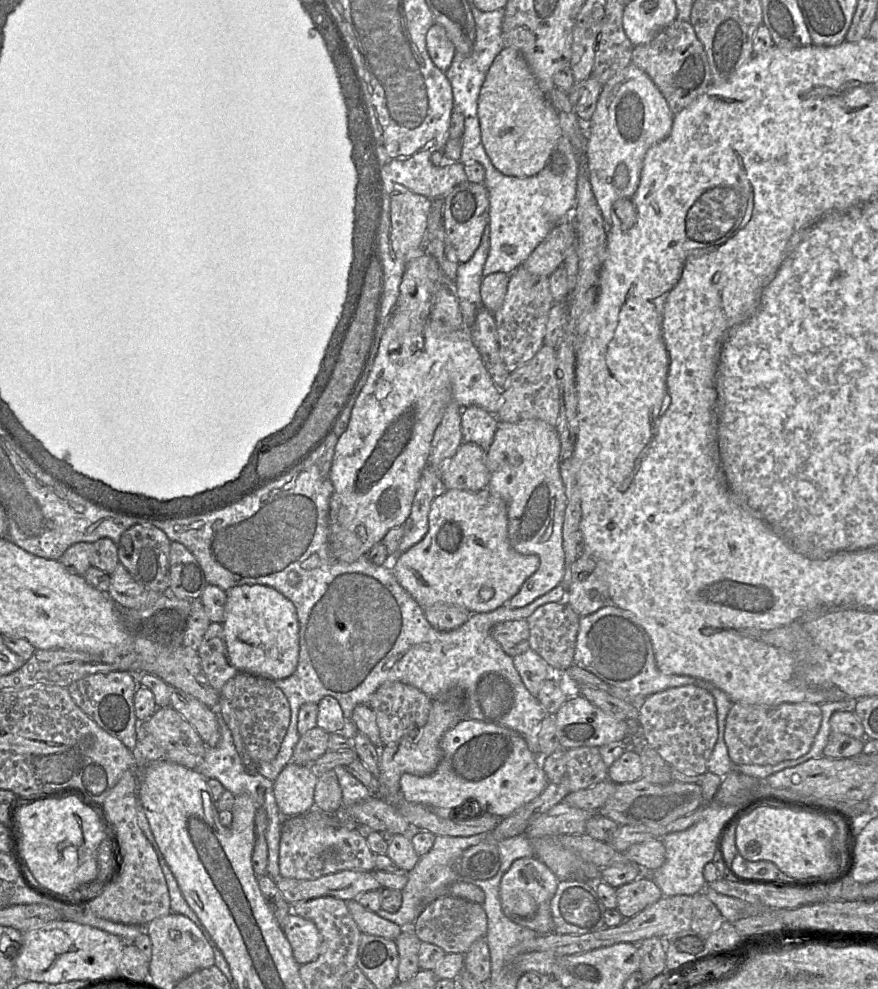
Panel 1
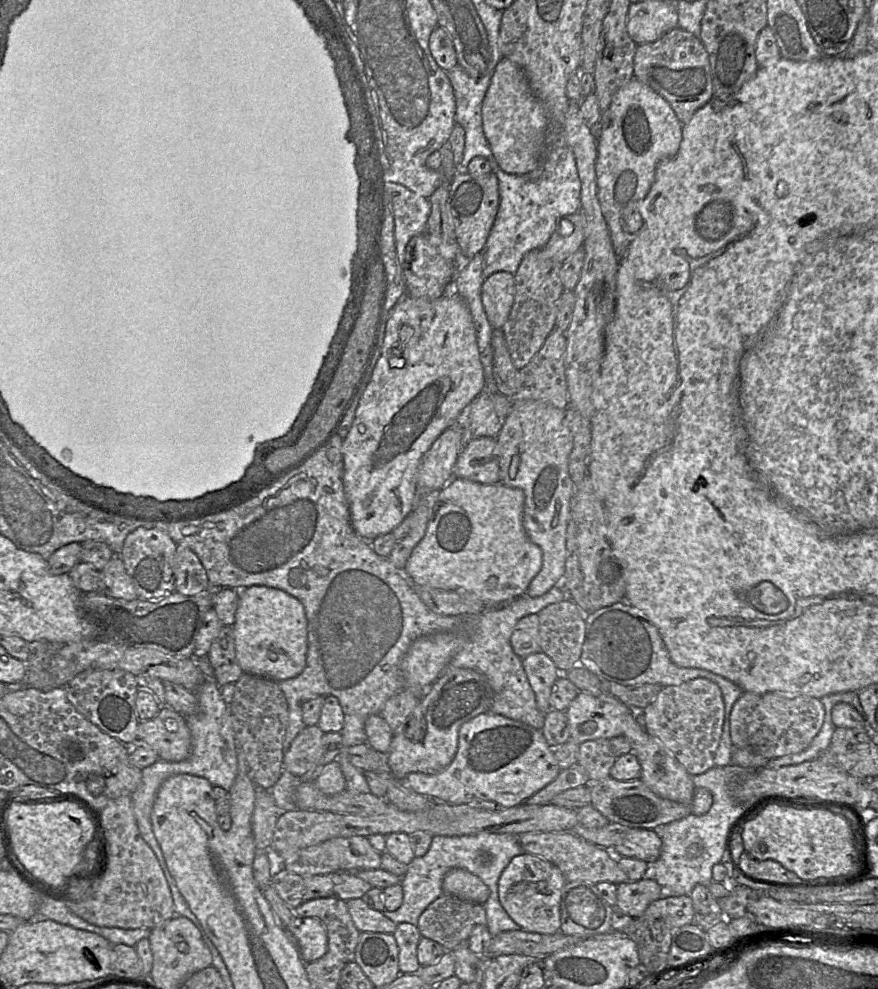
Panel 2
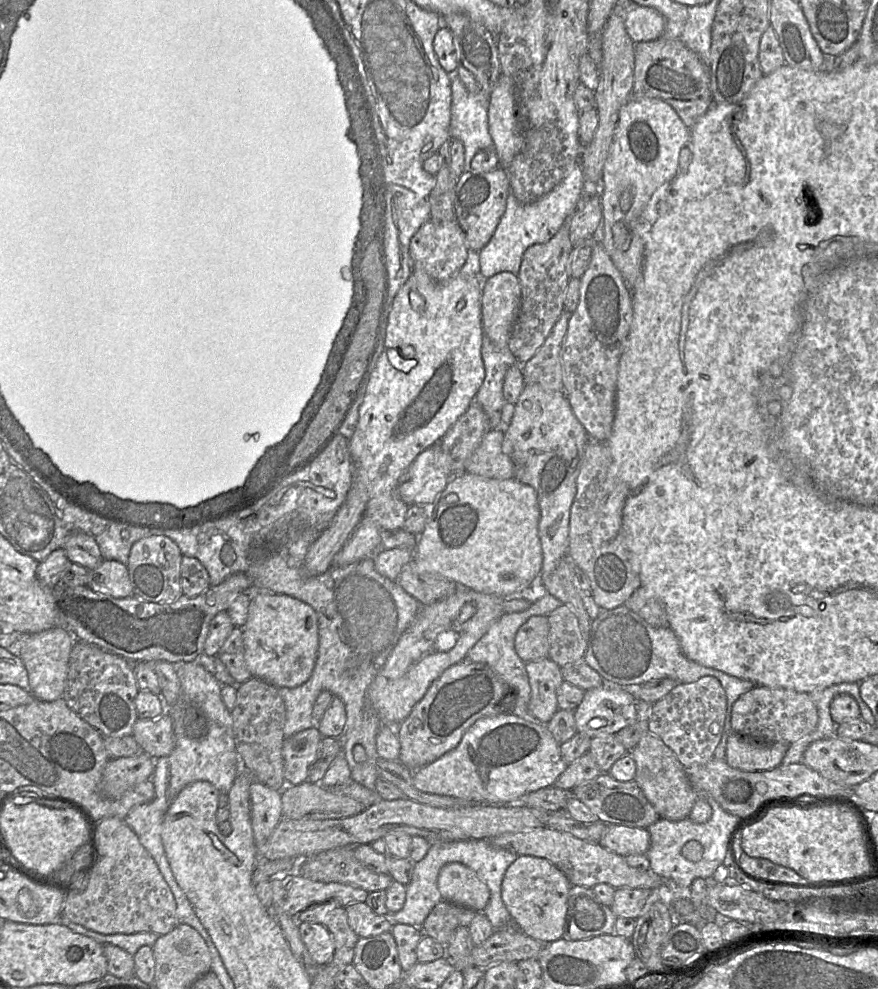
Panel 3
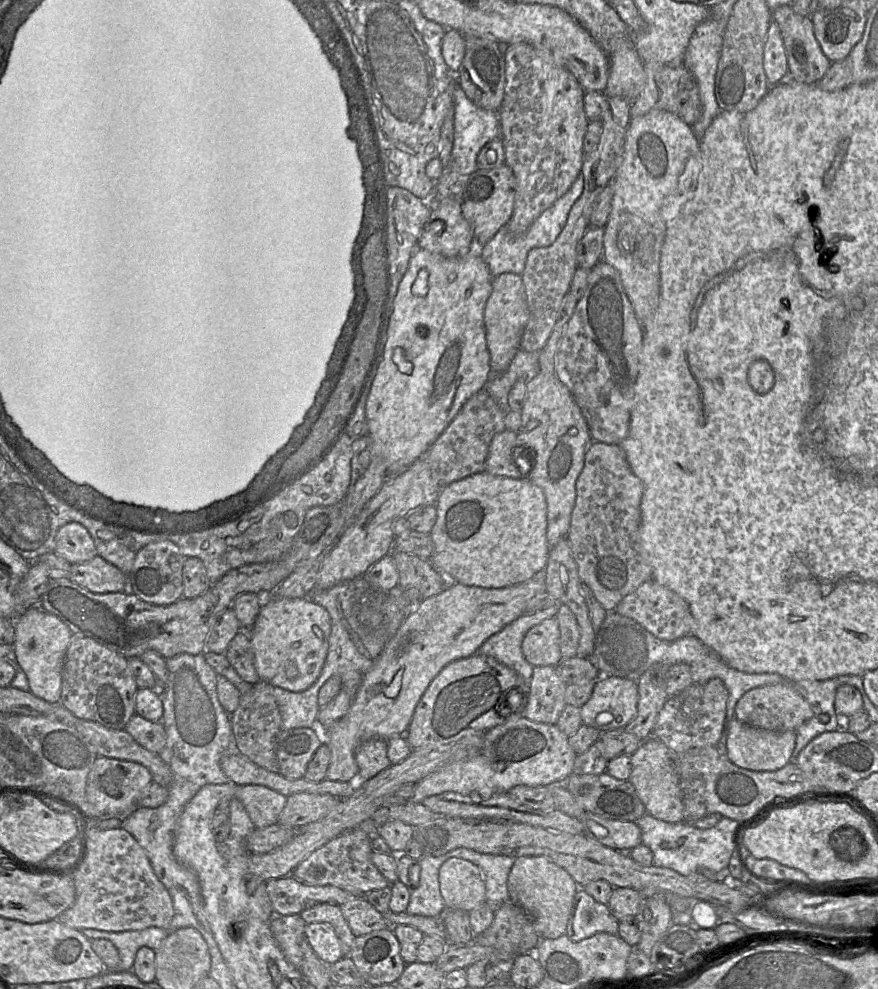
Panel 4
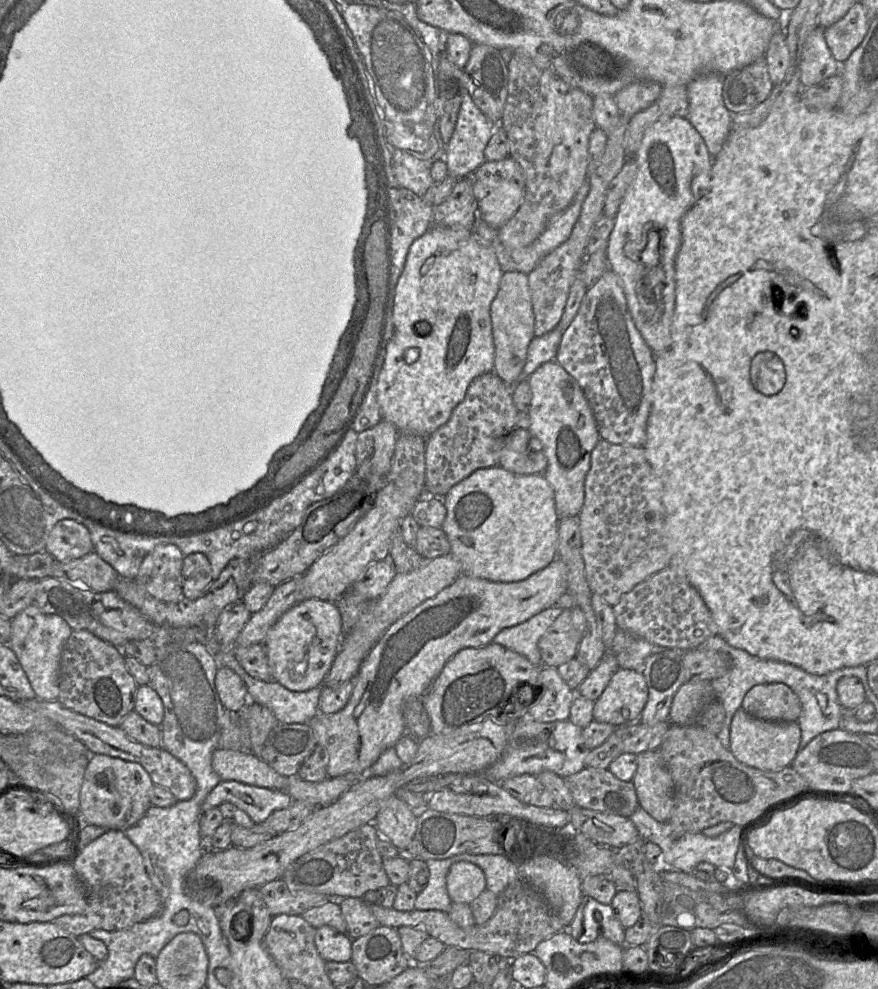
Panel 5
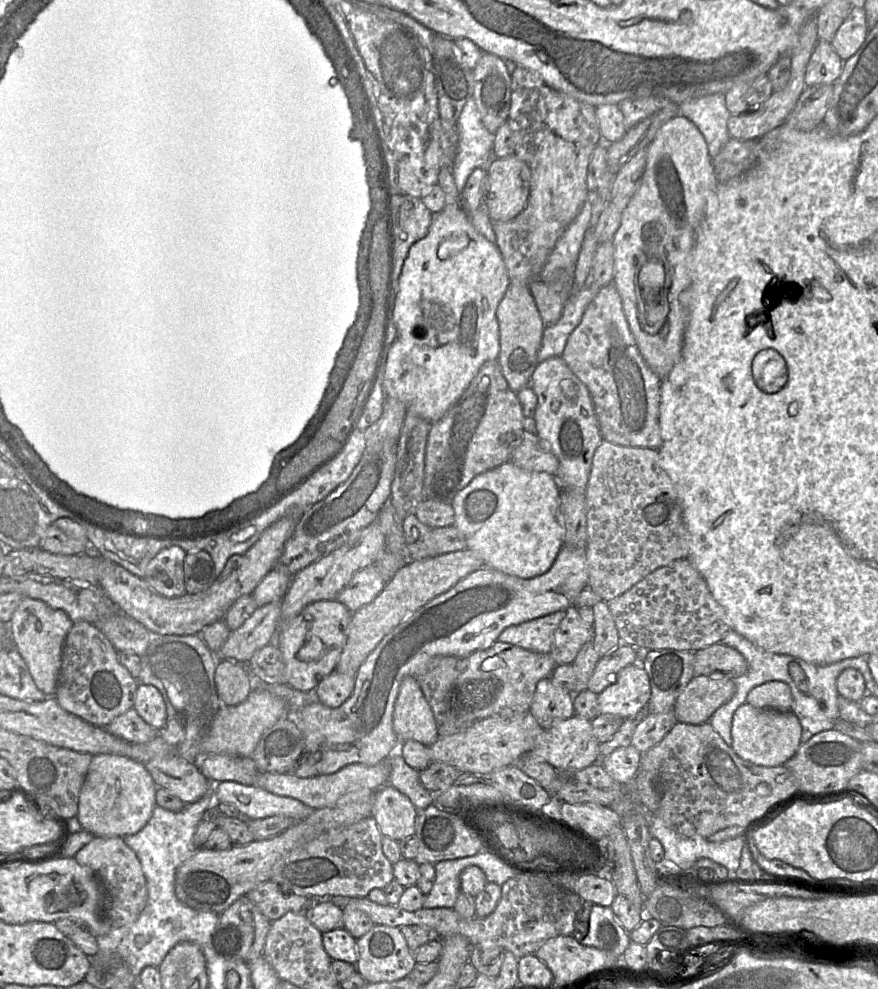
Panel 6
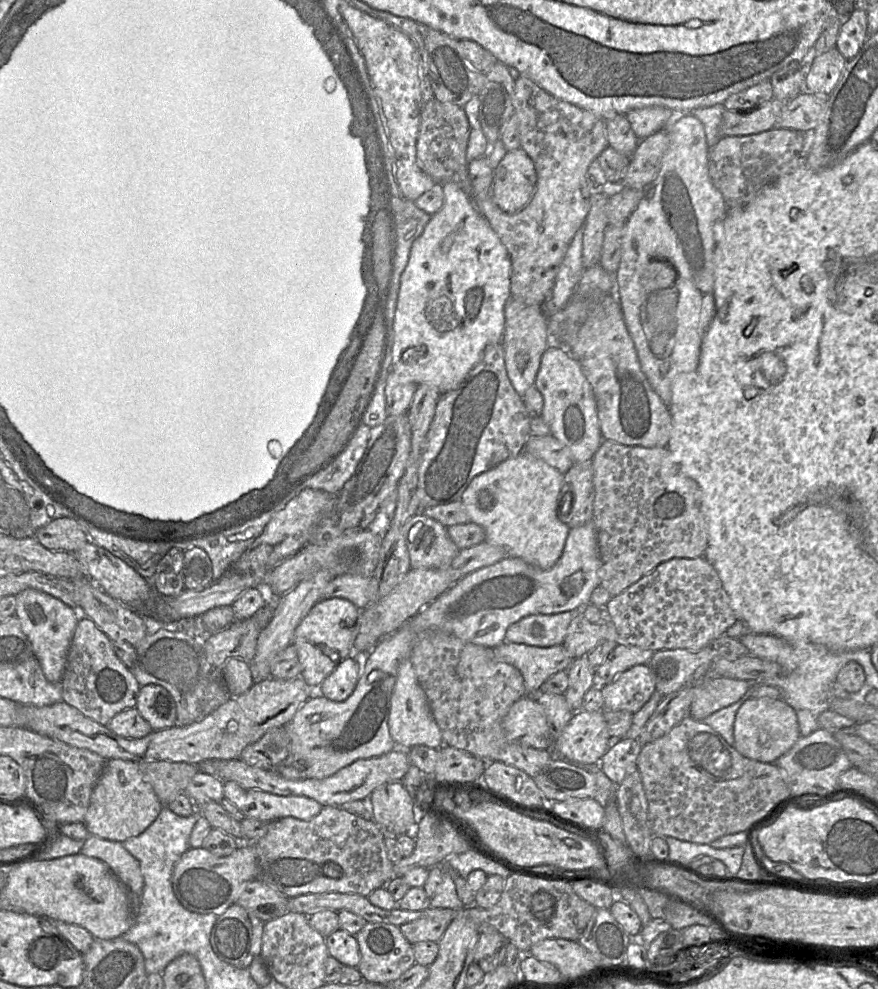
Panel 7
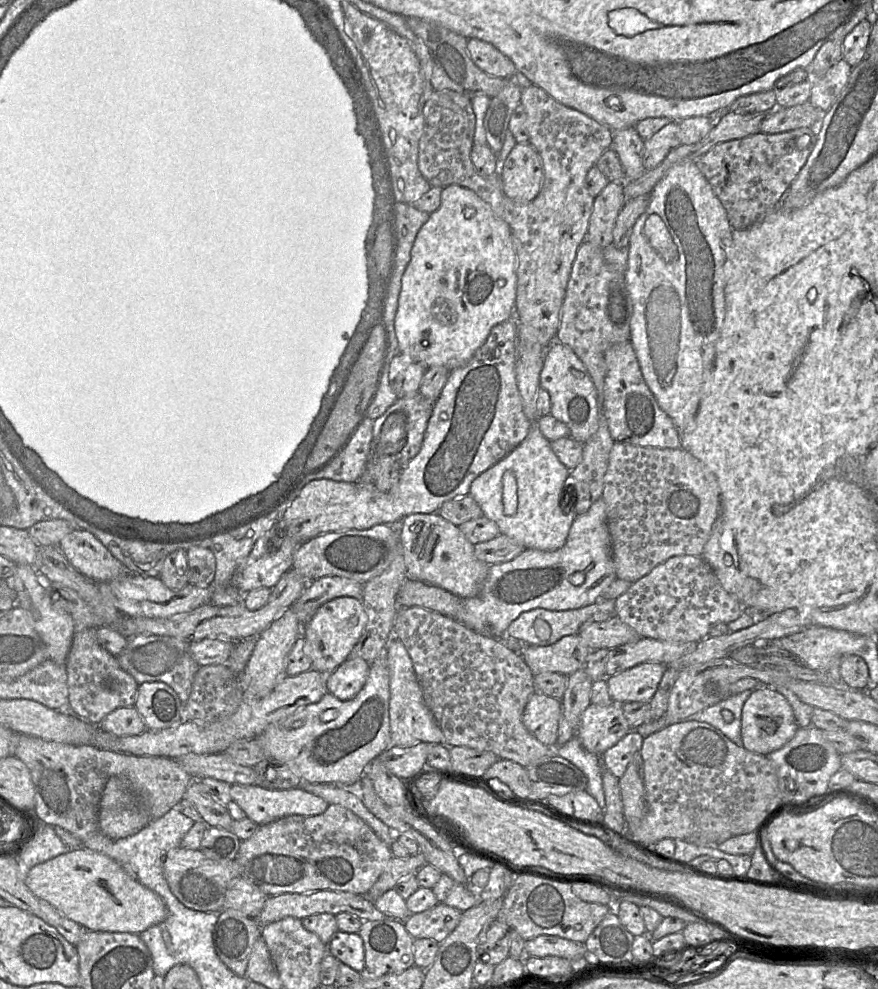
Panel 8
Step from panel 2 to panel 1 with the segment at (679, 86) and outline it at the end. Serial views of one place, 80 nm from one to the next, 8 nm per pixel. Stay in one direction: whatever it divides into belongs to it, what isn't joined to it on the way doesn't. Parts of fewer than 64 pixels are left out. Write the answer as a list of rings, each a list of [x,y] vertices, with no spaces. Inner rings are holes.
[[[676,19],[649,43],[635,46],[632,63],[652,79],[674,115],[695,101],[711,84],[711,70],[706,51],[689,21]]]

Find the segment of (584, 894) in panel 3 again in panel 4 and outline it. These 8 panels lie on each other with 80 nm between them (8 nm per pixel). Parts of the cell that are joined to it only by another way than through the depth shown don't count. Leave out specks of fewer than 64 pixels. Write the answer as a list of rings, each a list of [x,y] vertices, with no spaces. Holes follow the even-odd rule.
[[[583,887],[574,897],[569,921],[573,921],[573,942],[580,942],[599,932],[618,935],[619,921],[611,914],[608,905],[596,901]]]

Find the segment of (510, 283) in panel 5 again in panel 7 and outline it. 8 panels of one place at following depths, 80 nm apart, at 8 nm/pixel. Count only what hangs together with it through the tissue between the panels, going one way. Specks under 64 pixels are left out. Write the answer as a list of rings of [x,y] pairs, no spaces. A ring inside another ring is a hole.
[[[510,297],[504,306],[505,327],[502,337],[504,360],[508,378],[515,391],[522,397],[527,389],[534,386],[544,352],[549,347],[547,317],[540,306],[527,305]]]

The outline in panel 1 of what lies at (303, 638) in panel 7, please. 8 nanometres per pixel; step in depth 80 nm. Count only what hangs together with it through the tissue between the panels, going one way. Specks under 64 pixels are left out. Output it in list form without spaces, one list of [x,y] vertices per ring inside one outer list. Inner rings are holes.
[[[244,584],[226,590],[222,624],[230,663],[238,670],[277,680],[292,675],[299,659],[299,621],[294,604],[273,587]]]

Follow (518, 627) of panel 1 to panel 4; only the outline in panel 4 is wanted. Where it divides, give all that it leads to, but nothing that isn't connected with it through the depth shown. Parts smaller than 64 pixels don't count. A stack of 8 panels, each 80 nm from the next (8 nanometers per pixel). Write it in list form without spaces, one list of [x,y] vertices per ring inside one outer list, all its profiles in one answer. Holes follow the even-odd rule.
[[[556,617],[543,620],[528,630],[522,641],[525,659],[533,666],[557,666],[562,660],[560,631]]]

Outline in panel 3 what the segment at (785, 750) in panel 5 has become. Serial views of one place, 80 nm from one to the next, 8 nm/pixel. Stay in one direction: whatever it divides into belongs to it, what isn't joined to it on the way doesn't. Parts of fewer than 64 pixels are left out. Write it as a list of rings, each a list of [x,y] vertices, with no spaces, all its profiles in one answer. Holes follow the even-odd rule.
[[[731,728],[726,743],[725,760],[730,767],[741,771],[767,771],[781,765],[789,745],[757,742],[733,732]]]

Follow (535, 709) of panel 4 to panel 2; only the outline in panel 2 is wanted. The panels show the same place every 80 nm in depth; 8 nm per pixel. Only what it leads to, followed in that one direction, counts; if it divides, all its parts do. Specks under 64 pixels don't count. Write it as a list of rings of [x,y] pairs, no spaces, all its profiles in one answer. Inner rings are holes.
[[[542,652],[522,658],[522,666],[535,694],[537,707],[546,714],[551,710],[549,700],[552,686],[561,673],[553,660]]]

